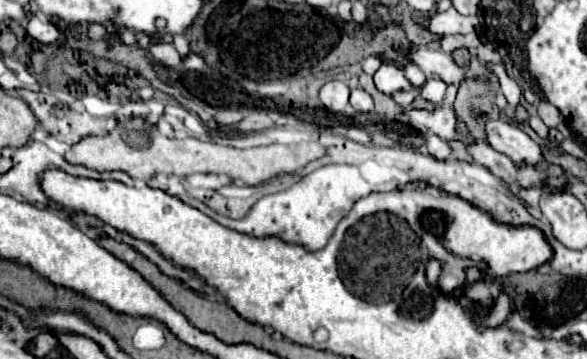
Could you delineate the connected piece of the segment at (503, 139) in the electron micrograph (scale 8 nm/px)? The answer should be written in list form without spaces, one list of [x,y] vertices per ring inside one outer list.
[[[483,117],[483,121],[485,121],[487,143],[495,151],[507,155],[515,163],[525,163],[525,165],[533,165],[533,167],[539,165],[541,161],[545,161],[545,155],[541,151],[539,143],[535,143],[519,127],[507,123],[503,119]]]

